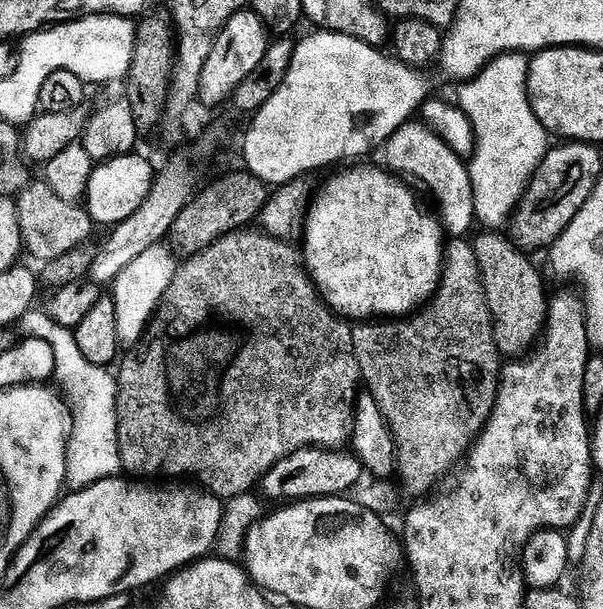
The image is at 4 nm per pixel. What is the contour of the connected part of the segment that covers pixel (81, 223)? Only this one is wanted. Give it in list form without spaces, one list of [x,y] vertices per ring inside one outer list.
[[[30,182],[16,197],[21,242],[26,253],[29,252],[40,262],[48,262],[75,250],[75,246],[86,243],[95,231],[93,220],[80,203],[61,198],[50,184]]]

